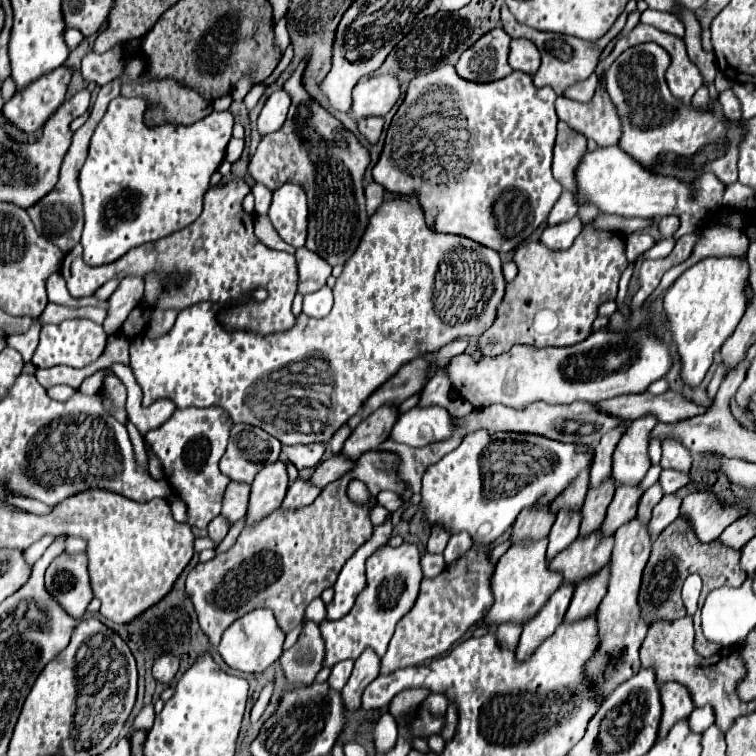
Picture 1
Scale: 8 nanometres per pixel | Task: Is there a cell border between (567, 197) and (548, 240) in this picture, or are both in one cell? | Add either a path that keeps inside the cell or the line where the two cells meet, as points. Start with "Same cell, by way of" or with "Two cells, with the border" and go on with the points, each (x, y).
Two cells, with the border (548, 226), (557, 226), (558, 224), (563, 224), (564, 222), (567, 222), (568, 220), (571, 220), (572, 218), (575, 218), (577, 215), (579, 215)

